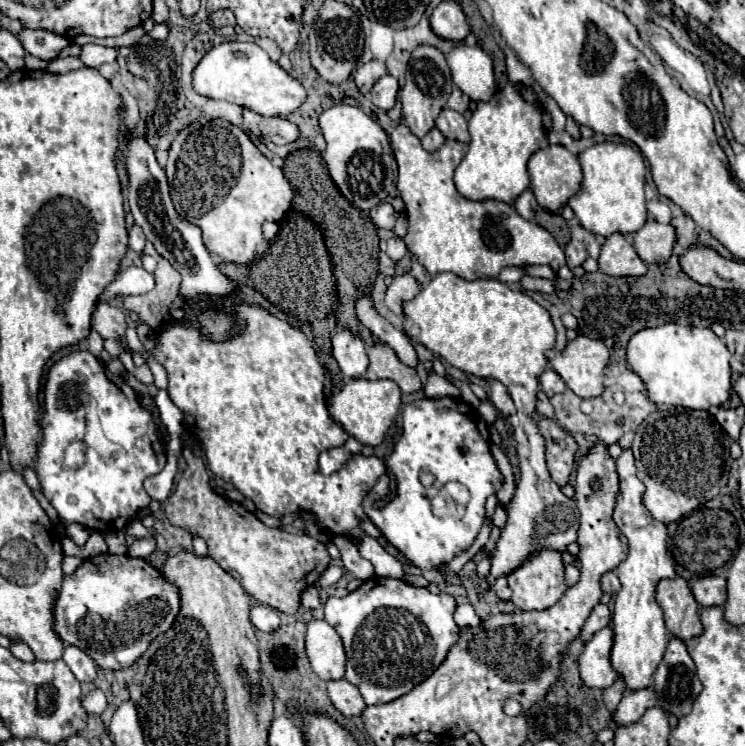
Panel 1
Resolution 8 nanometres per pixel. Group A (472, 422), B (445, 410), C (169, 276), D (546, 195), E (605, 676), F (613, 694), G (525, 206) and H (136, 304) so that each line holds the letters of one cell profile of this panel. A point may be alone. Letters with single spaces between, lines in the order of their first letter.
A B
C H
D
E
F
G

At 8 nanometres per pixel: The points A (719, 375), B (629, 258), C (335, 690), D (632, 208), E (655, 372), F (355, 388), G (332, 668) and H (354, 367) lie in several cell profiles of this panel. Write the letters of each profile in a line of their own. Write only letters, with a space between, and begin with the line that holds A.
A E
B
C
D
F
G
H

